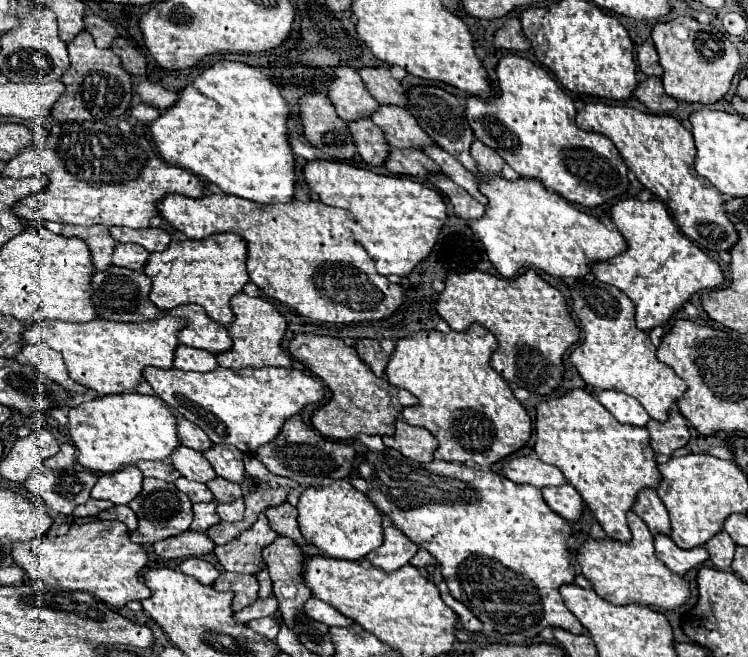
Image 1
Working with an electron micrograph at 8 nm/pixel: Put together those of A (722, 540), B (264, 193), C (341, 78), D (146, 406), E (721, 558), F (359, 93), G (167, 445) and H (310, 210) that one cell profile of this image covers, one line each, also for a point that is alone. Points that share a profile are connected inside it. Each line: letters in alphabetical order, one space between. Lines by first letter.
A E
B
C F
D G
H

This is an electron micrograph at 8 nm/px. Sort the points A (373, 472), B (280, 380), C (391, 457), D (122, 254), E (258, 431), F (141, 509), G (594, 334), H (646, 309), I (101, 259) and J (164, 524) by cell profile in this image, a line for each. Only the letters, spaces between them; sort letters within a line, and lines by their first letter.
A C
B E
D
F J
G
H
I

